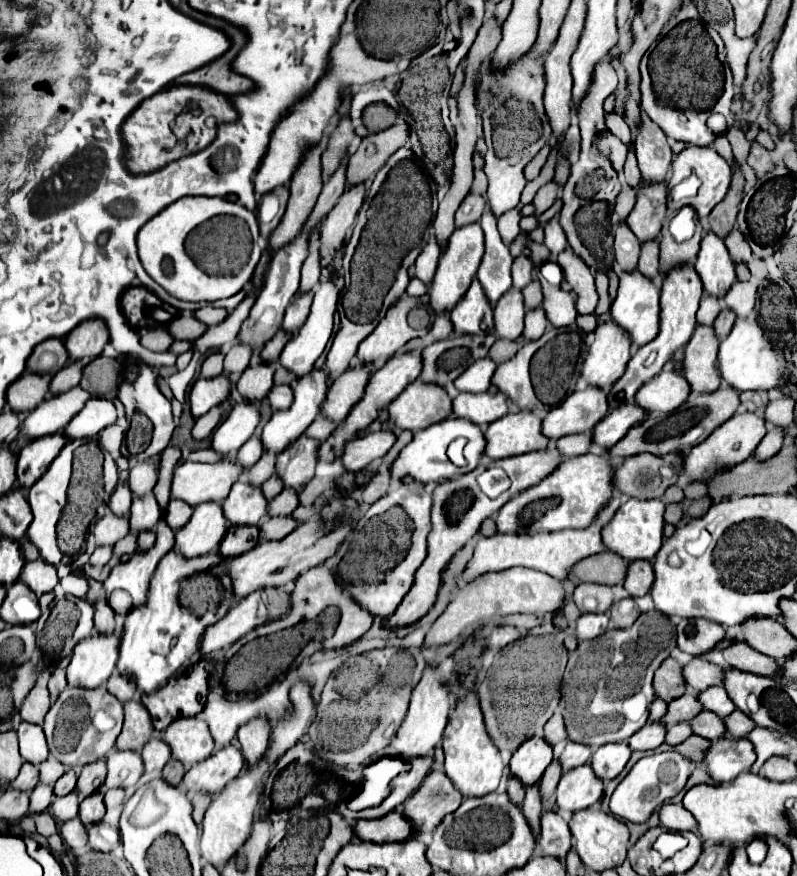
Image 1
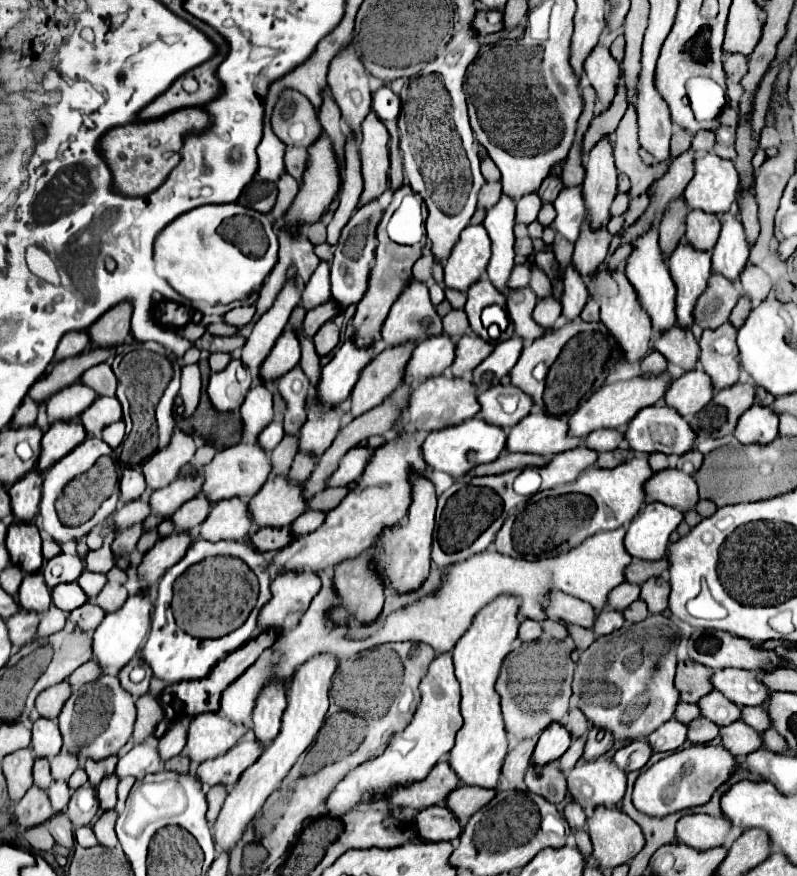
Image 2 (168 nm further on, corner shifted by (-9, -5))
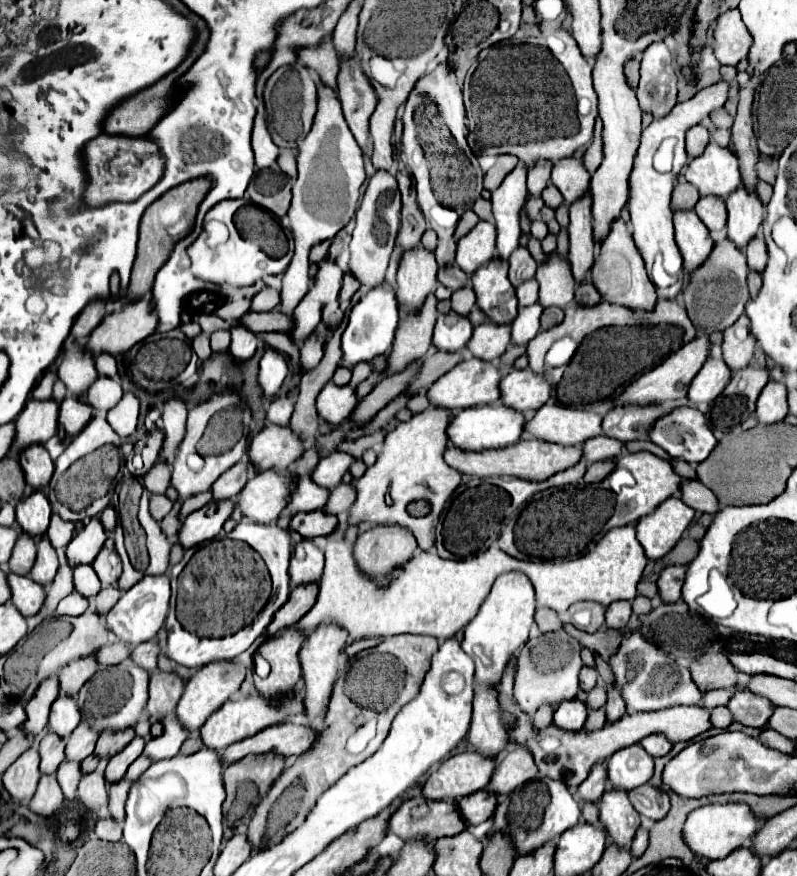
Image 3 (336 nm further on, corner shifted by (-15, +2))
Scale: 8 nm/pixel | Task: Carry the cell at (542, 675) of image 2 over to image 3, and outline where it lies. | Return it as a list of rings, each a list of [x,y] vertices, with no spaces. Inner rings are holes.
[[[563,629],[531,639],[517,657],[517,675],[513,691],[519,709],[533,717],[543,703],[559,705],[563,699],[573,699],[579,691],[579,671],[583,667],[579,655],[581,649],[583,645]]]

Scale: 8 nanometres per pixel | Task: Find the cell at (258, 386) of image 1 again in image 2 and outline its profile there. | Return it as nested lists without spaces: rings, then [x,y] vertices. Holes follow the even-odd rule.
[[[285,328],[285,332],[277,338],[273,350],[269,352],[267,360],[261,366],[261,380],[267,382],[277,382],[283,374],[287,374],[301,356],[301,348],[299,348],[299,340],[293,334],[293,330]]]

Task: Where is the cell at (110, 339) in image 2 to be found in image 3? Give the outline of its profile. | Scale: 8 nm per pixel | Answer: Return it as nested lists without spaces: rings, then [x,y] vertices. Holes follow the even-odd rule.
[[[197,177],[191,181],[185,181],[181,185],[175,185],[171,191],[163,193],[151,207],[147,207],[143,219],[141,219],[141,229],[139,229],[139,247],[137,247],[137,259],[133,263],[133,271],[131,271],[131,281],[129,281],[129,295],[127,301],[131,299],[139,299],[139,295],[145,295],[153,289],[153,281],[155,275],[159,271],[159,267],[163,267],[163,263],[169,259],[169,233],[167,233],[167,225],[173,225],[183,213],[187,213],[189,217],[197,215],[197,209],[201,205],[201,201],[205,199],[207,191],[211,187],[211,179],[209,177]]]

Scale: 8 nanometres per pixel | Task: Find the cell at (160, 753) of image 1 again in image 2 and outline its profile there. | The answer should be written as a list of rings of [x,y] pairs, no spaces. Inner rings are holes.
[[[177,722],[161,740],[159,740],[159,756],[163,762],[175,758],[181,754],[185,748],[185,738],[187,738],[187,726],[185,722]]]

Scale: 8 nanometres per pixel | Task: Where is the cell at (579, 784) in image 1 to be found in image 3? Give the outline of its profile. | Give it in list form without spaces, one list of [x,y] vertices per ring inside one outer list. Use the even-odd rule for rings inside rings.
[[[639,743],[615,751],[605,761],[605,765],[613,787],[619,787],[623,791],[631,791],[647,783],[653,775],[653,757],[647,755],[647,751]]]

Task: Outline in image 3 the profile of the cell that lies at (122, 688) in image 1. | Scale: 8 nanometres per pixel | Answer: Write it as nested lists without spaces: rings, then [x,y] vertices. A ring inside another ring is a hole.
[[[151,639],[151,641],[147,641],[147,643],[137,645],[137,647],[133,649],[133,653],[131,653],[131,659],[135,661],[135,665],[139,665],[139,667],[147,669],[149,673],[153,673],[153,671],[157,669],[159,651],[161,651],[161,649],[159,649],[157,641]]]

